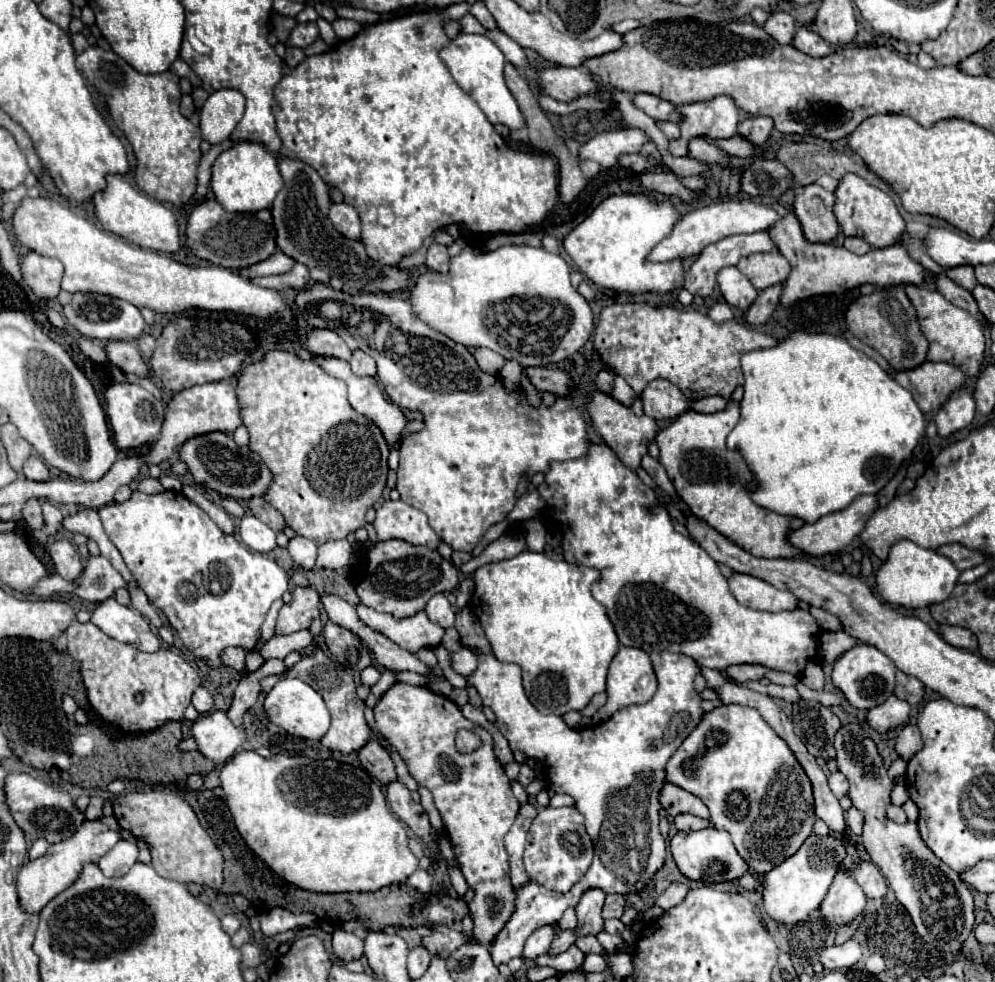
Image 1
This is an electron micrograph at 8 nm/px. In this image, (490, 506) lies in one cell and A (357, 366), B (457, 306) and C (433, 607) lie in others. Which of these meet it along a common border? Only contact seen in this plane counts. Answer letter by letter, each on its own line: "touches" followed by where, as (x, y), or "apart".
A: touches (369, 355)
B: touches (432, 327)
C: apart

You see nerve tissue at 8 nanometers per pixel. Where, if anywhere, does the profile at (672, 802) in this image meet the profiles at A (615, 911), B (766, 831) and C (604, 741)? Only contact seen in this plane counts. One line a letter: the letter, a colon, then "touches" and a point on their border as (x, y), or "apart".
A: apart
B: touches (693, 794)
C: touches (660, 794)

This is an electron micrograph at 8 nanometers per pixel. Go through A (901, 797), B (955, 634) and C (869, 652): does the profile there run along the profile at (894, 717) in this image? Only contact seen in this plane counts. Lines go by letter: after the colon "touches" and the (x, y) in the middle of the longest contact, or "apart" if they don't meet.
A: apart
B: apart
C: touches (880, 704)

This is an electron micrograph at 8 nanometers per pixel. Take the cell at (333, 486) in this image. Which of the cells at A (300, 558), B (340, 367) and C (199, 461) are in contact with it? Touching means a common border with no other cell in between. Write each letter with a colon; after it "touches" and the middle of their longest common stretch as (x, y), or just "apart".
A: touches (308, 538)
B: touches (354, 409)
C: touches (264, 465)

